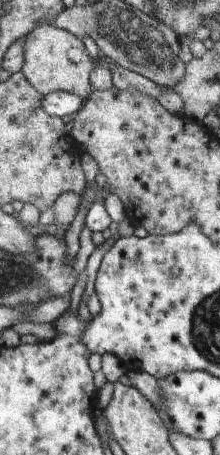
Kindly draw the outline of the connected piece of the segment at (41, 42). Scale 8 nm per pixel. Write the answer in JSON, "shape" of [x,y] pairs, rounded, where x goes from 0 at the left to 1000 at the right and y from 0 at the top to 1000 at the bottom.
{"shape":[[[200,51],[109,81],[109,145],[91,158],[195,211],[305,200],[391,218],[423,200],[414,163],[427,149],[386,97],[309,66]]]}

